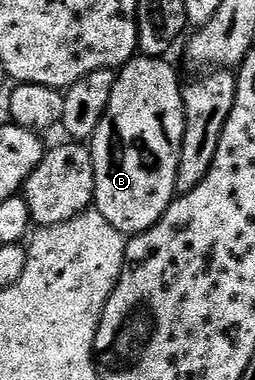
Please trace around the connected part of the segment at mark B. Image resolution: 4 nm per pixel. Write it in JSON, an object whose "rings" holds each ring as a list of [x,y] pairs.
{"rings":[[[141,55],[116,72],[114,94],[110,94],[106,114],[90,141],[96,183],[94,206],[114,230],[128,238],[153,228],[177,195],[184,93],[182,80],[167,62]]]}

